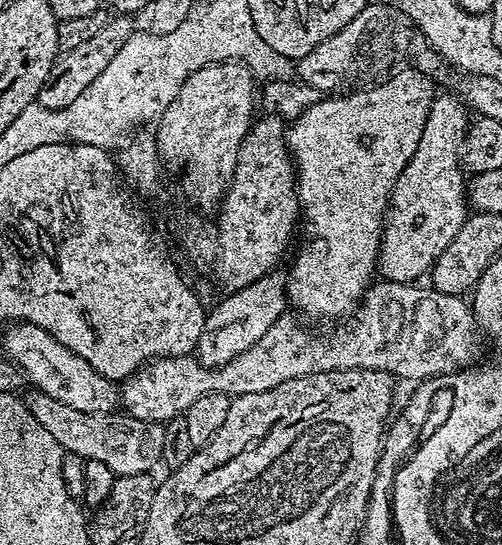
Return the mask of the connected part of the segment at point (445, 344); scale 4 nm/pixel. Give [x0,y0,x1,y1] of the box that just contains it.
[119,279,482,423]

